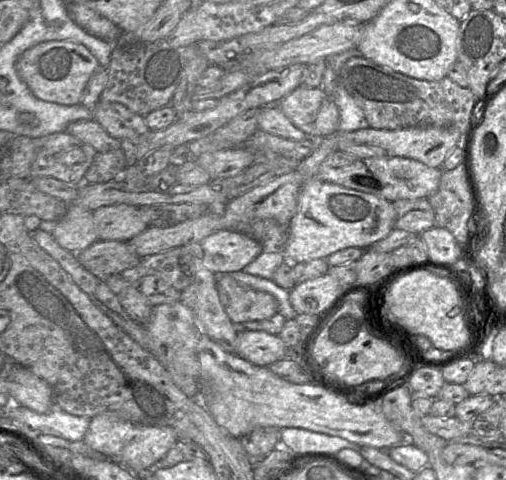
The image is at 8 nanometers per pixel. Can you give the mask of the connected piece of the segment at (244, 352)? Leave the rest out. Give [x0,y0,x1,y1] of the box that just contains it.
[236,331,288,367]

